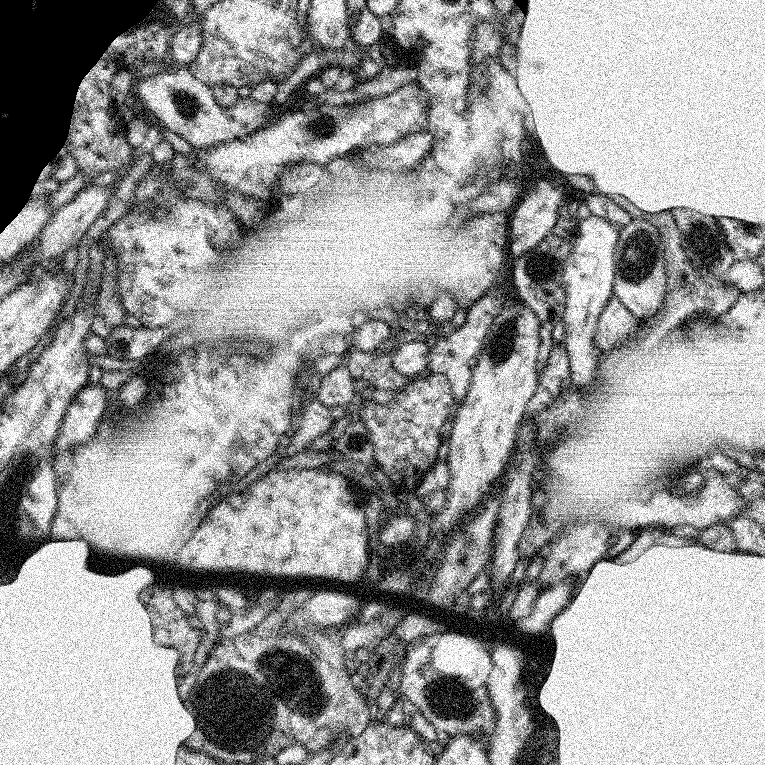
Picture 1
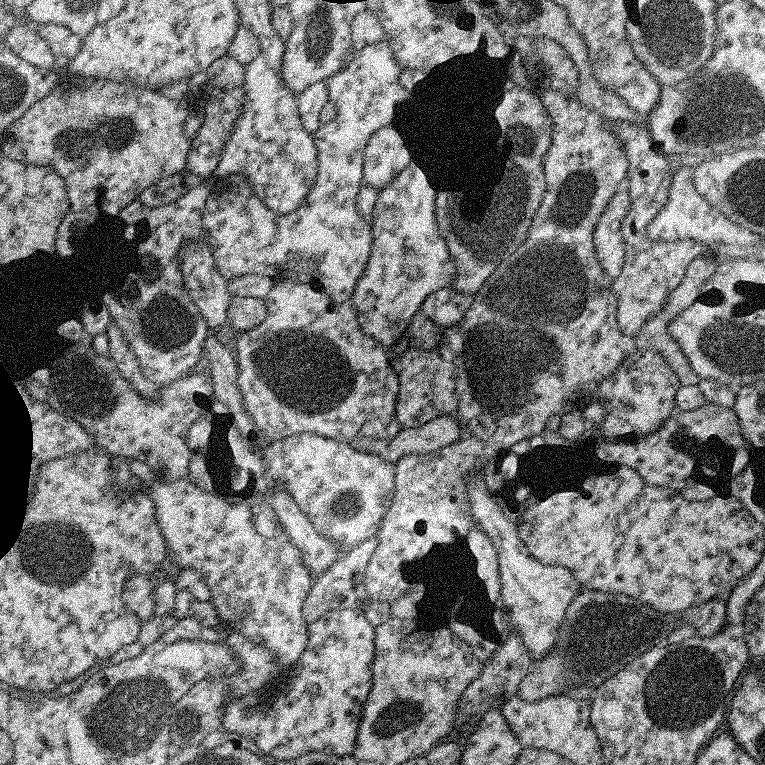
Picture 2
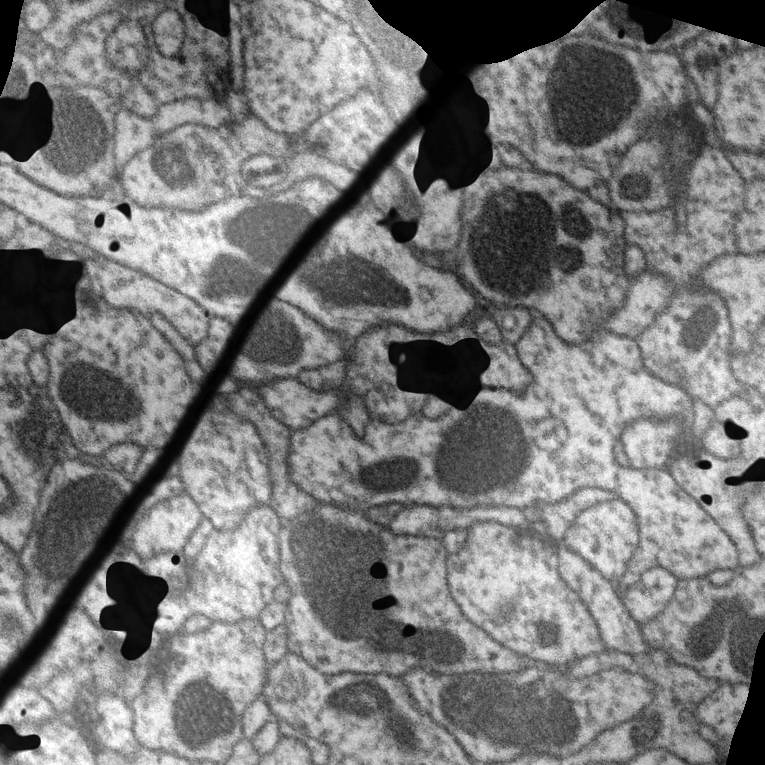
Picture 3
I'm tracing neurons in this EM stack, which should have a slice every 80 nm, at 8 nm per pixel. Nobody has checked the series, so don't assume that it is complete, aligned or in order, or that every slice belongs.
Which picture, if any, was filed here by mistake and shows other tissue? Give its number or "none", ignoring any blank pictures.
1

